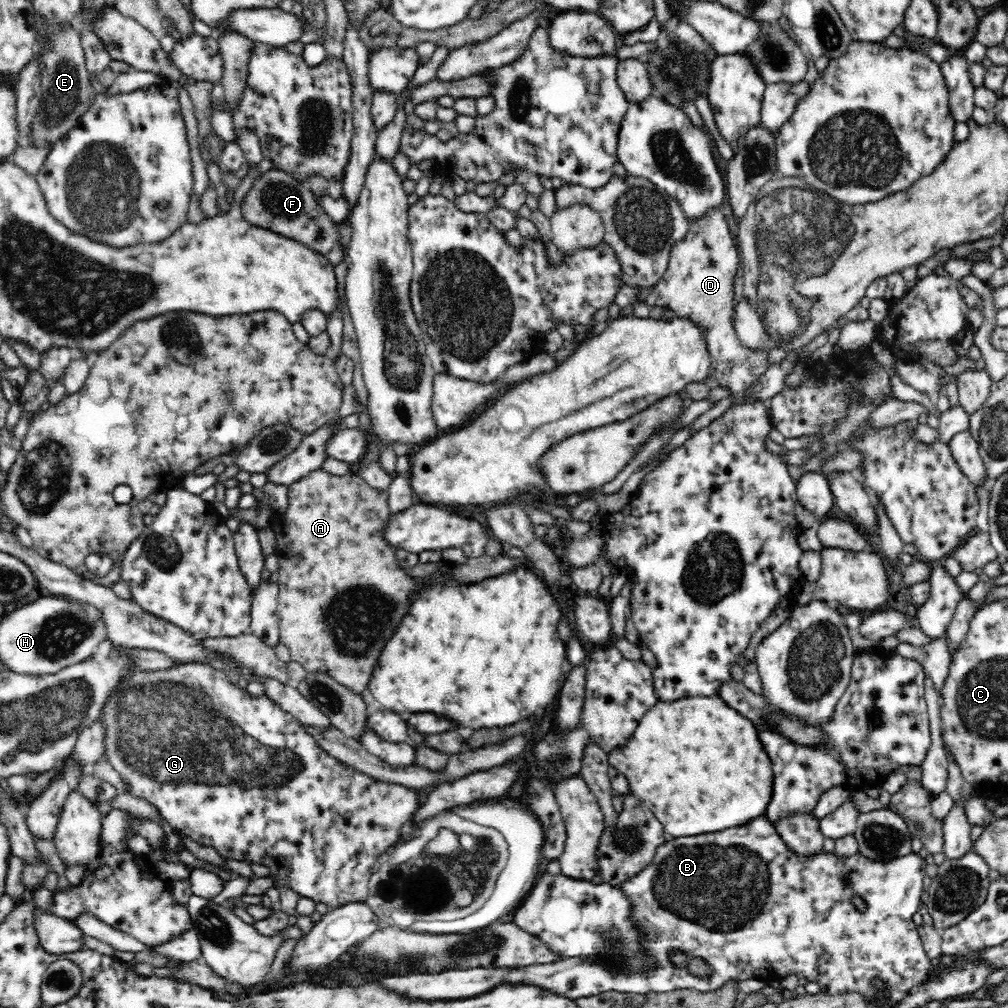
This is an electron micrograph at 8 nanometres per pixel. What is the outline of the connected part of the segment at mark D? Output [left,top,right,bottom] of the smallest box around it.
[645,206,769,403]

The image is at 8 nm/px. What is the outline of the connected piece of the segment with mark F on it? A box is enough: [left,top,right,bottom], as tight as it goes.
[242,170,337,256]

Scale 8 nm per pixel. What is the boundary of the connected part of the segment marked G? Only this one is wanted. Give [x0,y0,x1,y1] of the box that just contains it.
[101,662,425,909]

